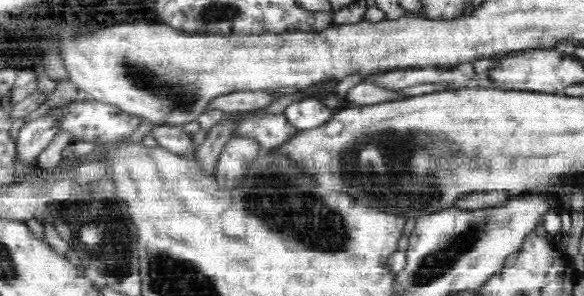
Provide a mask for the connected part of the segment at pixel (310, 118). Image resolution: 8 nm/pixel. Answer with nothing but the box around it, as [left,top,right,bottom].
[283,96,334,131]

